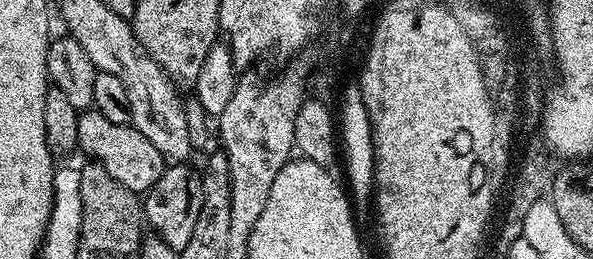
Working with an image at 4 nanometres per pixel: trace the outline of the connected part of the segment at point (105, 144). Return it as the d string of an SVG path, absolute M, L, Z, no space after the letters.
M90 108L80 112L79 122L77 123L77 135L79 136L79 149L87 152L90 160L96 161L117 183L122 183L129 187L129 191L140 195L146 194L147 190L161 179L165 168L165 158L141 131L137 131L135 126L122 125L121 123L109 123L105 115L101 115L95 108Z

